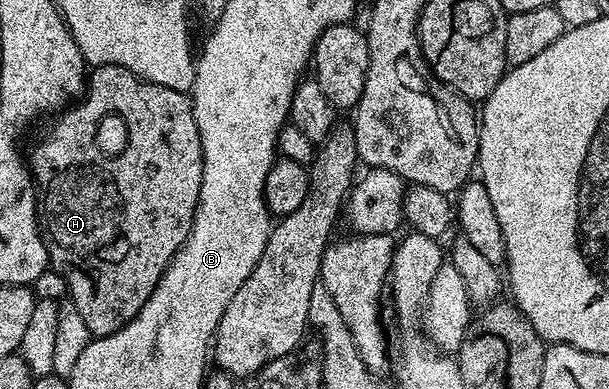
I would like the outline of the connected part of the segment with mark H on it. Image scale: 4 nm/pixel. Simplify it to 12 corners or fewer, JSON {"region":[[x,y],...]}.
{"region":[[115,64],[28,156],[91,337],[141,310],[202,185],[187,93]]}

